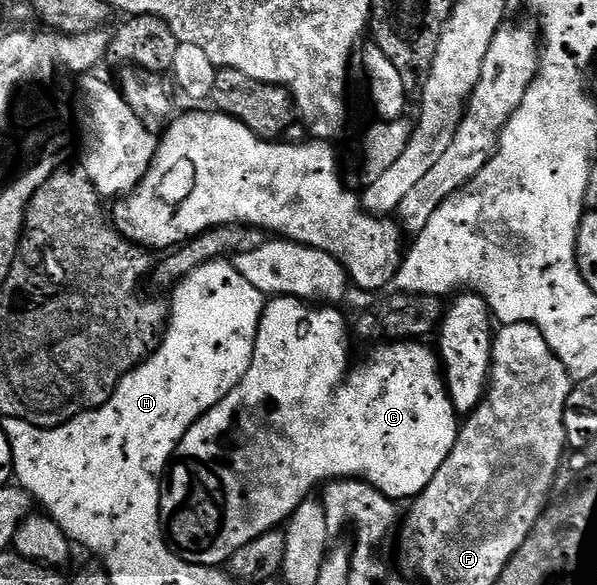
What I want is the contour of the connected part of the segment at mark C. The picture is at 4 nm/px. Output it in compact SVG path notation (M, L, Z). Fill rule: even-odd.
M279 296L273 297L271 301L265 305L264 314L260 317L260 323L258 324L258 336L256 337L256 347L254 348L254 356L252 357L252 363L250 368L246 372L246 376L231 390L230 393L214 408L210 408L197 420L197 422L191 426L186 432L186 436L182 436L182 440L176 445L176 453L166 471L166 481L163 483L160 492L160 516L166 523L166 534L170 539L171 545L174 547L177 554L184 559L185 562L190 562L194 566L210 566L213 568L220 568L227 563L229 558L234 556L234 552L238 552L240 548L250 544L252 540L258 536L262 536L266 532L283 527L287 523L288 519L292 517L292 513L296 511L300 505L303 504L305 498L309 497L313 493L312 489L316 485L319 487L321 484L327 483L329 480L335 480L338 478L355 478L357 480L363 480L369 482L374 489L378 492L385 494L389 500L396 500L396 498L408 498L407 500L415 499L417 494L420 494L425 488L428 487L430 482L434 480L434 476L446 459L450 456L450 452L454 448L456 438L460 434L461 423L458 421L458 415L456 409L452 407L452 397L448 395L448 391L444 385L444 375L442 373L442 363L435 353L432 354L426 347L420 346L419 341L416 340L396 340L391 344L380 344L375 347L376 350L368 359L365 360L361 366L356 366L348 374L348 330L350 334L350 326L344 323L344 318L339 314L339 309L336 308L320 308L324 310L315 310L315 305L309 304L307 301L299 298L281 298Z

